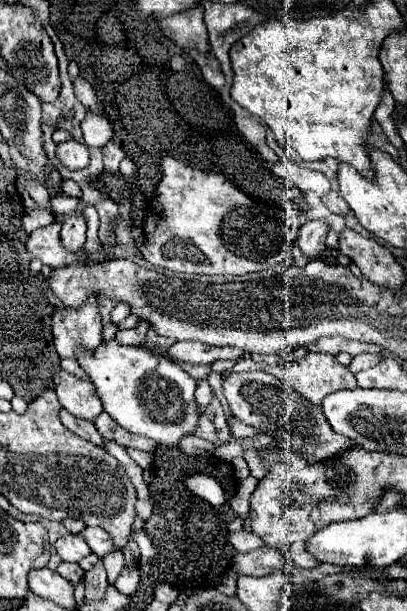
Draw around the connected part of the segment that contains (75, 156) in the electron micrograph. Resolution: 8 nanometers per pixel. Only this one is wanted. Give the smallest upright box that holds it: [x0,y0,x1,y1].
[55,139,89,171]

